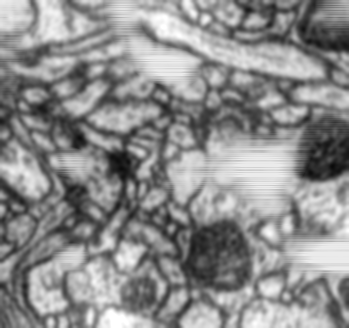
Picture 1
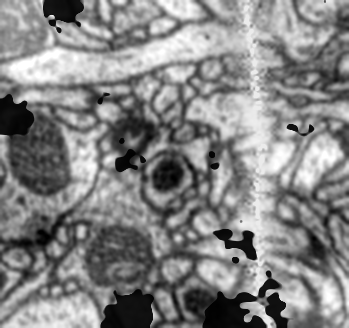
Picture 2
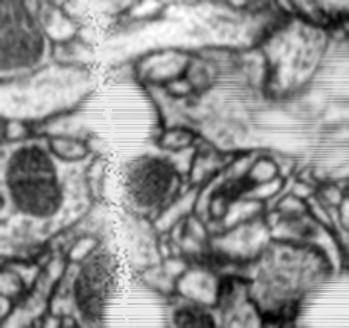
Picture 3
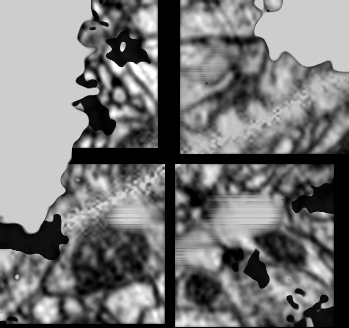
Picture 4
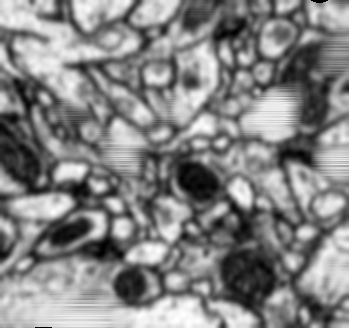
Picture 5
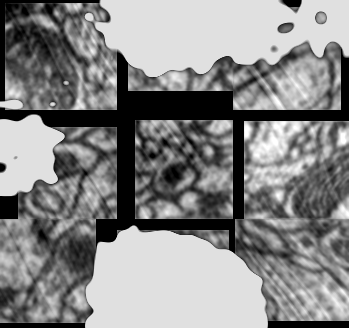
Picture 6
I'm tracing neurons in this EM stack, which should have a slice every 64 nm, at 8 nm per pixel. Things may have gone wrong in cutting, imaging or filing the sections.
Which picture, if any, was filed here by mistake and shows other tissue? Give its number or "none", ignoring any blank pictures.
none

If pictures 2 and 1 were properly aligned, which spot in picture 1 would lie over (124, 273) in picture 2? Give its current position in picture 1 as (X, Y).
(219, 280)

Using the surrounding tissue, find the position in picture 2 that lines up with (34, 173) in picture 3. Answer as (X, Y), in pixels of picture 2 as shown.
(38, 144)

